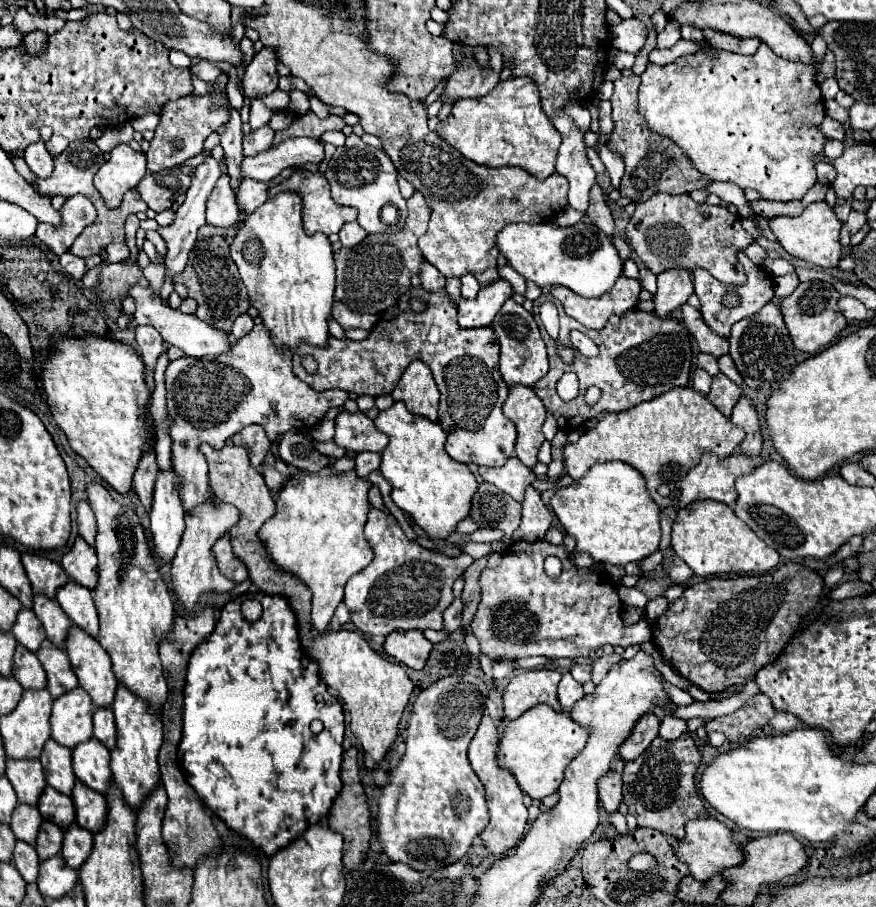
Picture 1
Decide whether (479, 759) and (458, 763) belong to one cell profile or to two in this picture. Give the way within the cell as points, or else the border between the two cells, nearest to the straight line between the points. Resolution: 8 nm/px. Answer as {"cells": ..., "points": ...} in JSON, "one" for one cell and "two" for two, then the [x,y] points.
{"cells":"two","points":[[486,711],[482,716],[476,735],[470,742],[467,757],[472,770],[476,773],[477,779],[480,779],[480,782],[483,784],[488,814]]}

